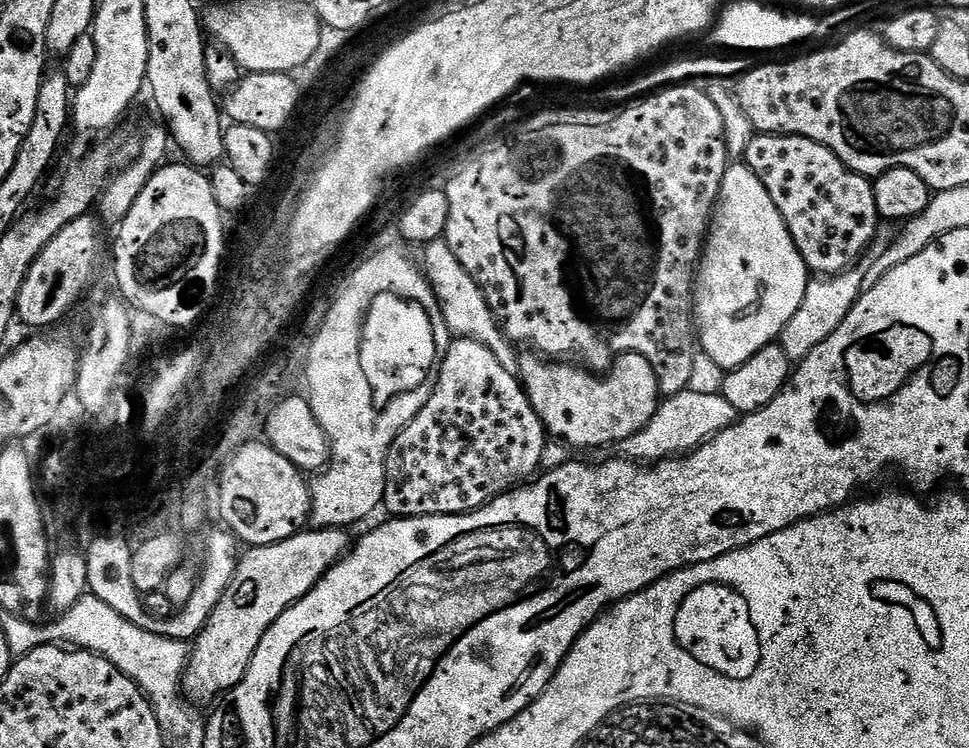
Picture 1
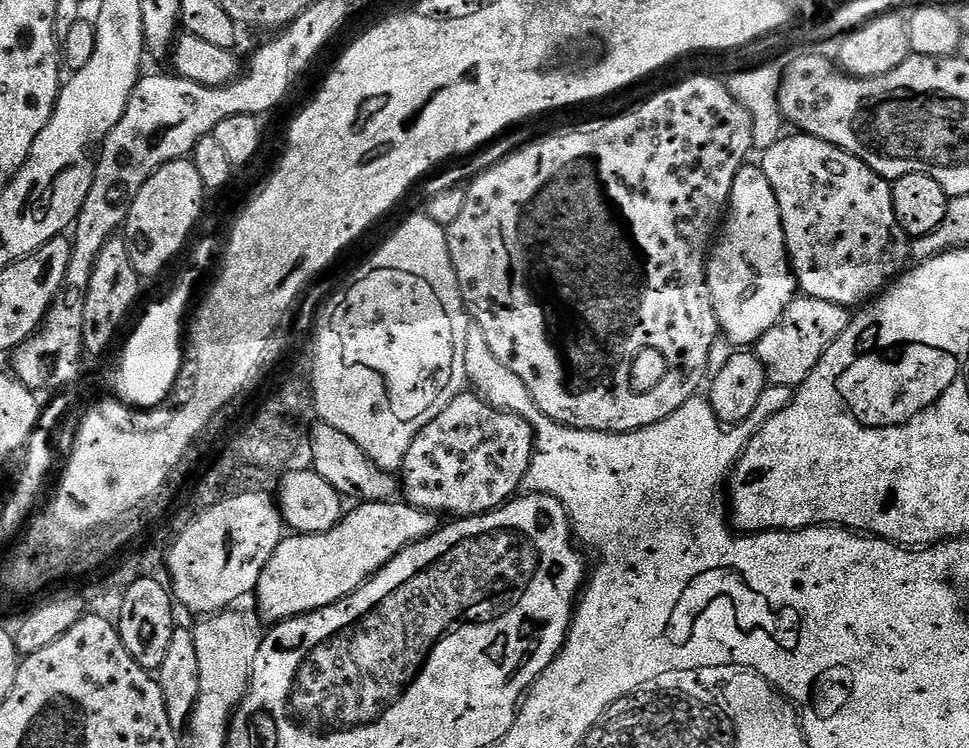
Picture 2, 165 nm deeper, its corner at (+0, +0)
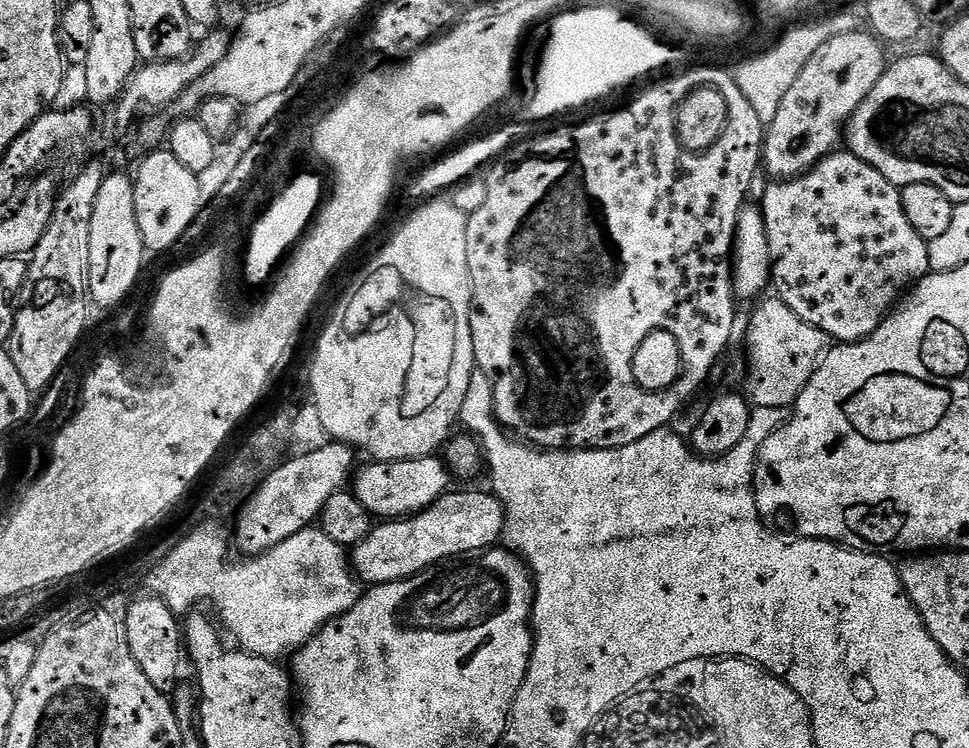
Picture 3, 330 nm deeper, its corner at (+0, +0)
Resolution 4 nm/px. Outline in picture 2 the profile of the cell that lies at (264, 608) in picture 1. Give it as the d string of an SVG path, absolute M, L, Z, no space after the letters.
M377 500L360 502L356 509L345 511L338 523L329 532L318 534L288 534L270 554L270 560L262 570L260 580L256 584L254 601L260 607L260 616L267 622L289 620L292 616L303 616L305 612L317 612L320 608L330 606L342 598L349 596L354 590L361 588L367 580L382 566L398 555L406 546L416 540L436 532L438 516L435 512L423 512L403 502Z

